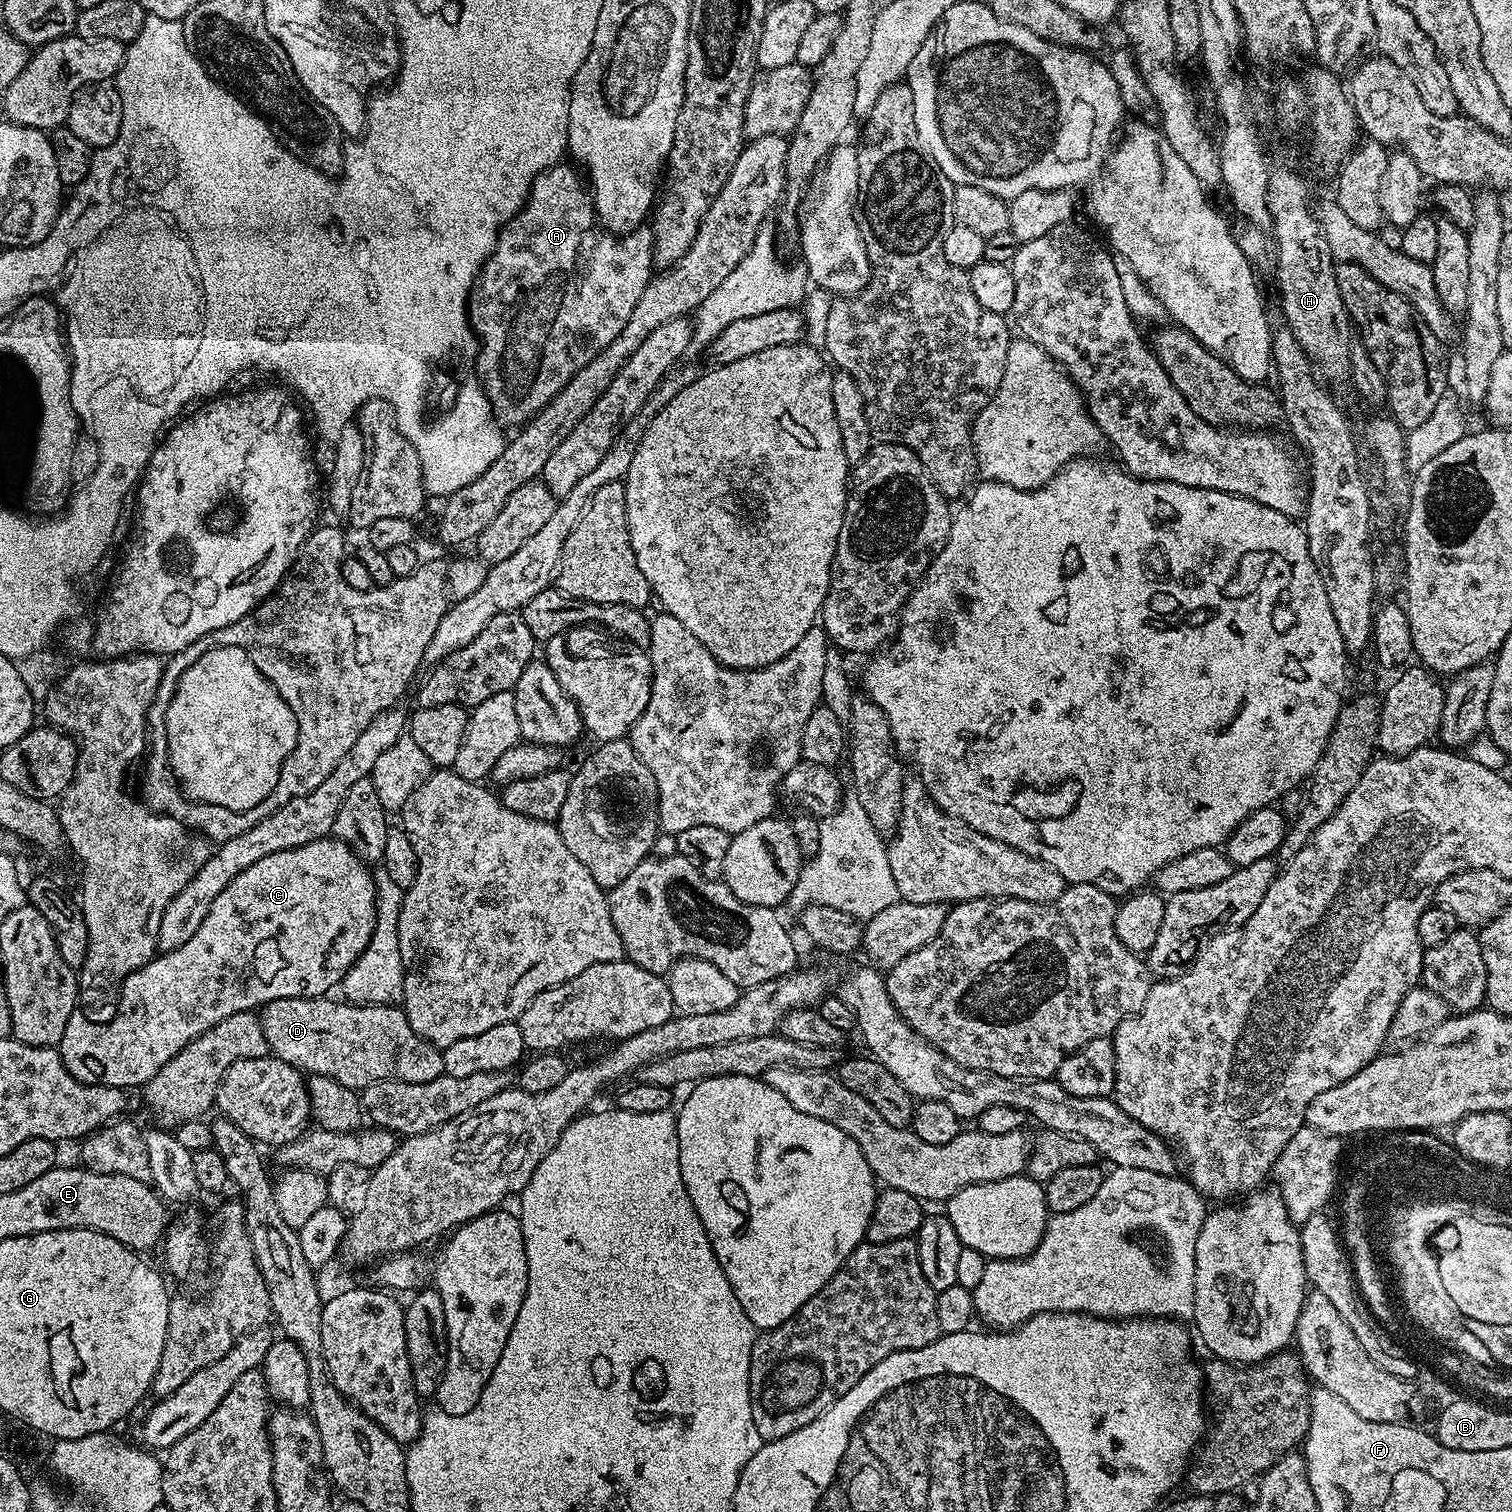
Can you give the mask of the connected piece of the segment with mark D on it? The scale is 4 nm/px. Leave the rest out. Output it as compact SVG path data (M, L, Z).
M299 996L263 1005L258 1015L269 1053L305 1074L325 1076L353 1090L387 1080L430 1082L444 1075L443 1051L414 1034L403 1007L328 999Z

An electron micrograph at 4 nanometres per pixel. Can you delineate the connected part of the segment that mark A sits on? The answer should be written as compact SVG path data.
M561 162L534 178L528 201L501 230L496 248L471 289L468 323L479 344L475 375L492 404L497 421L505 425L527 424L552 402L578 370L585 368L622 334L630 312L638 306L638 298L642 298L654 275L651 227L609 234L598 223L596 206L579 175L571 163Z

